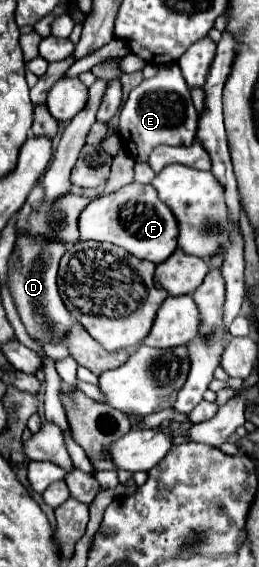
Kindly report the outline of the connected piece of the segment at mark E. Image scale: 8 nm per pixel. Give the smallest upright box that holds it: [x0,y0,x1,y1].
[120,63,198,161]

